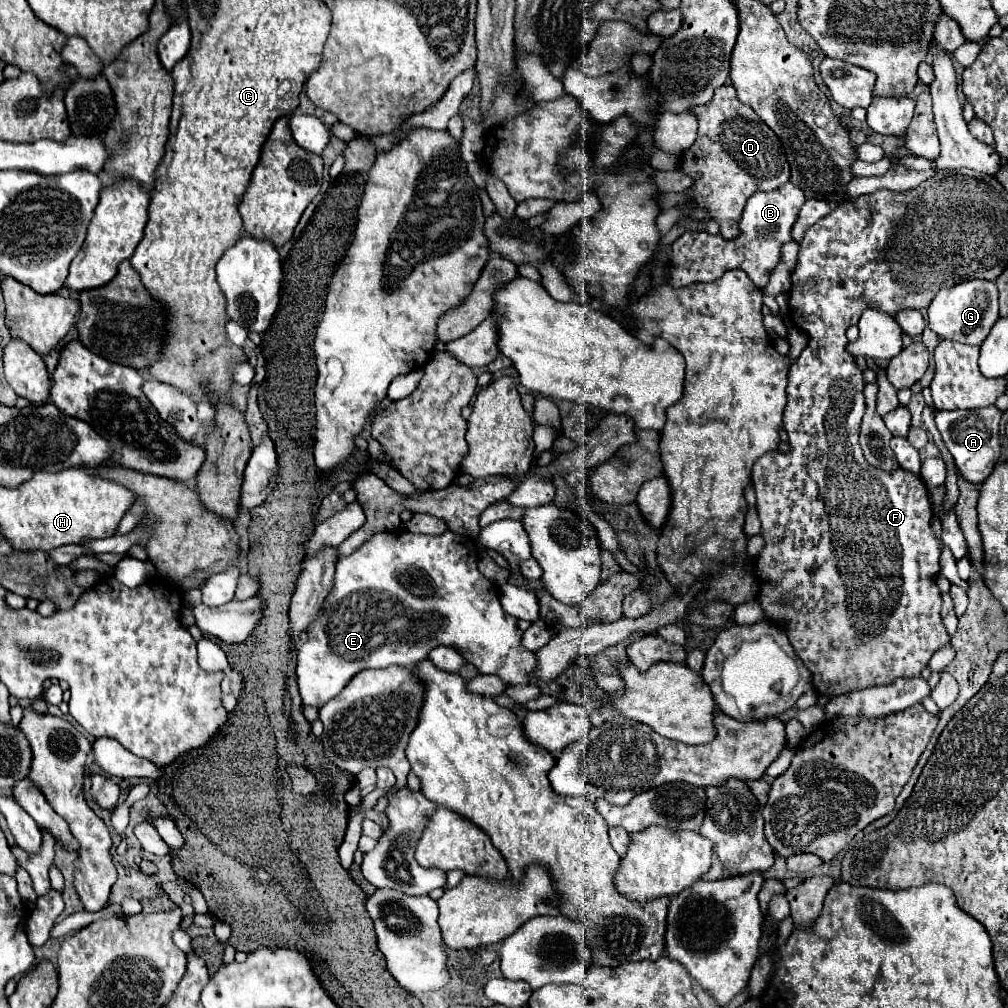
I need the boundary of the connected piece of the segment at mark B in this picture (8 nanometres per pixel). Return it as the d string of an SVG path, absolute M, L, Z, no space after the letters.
M791 181L773 191L753 193L745 205L745 211L739 219L737 239L725 239L723 235L707 235L705 231L685 231L675 243L669 261L669 283L673 287L685 287L695 281L715 281L725 271L743 269L749 279L763 289L769 283L773 269L781 261L781 247L789 241L793 223L801 205L807 201L805 193Z

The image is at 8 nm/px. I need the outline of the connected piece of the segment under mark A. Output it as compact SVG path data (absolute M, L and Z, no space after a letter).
M995 405L985 409L955 409L955 411L937 411L935 423L941 433L941 439L945 447L951 451L955 465L959 467L963 479L971 483L983 483L985 477L993 471L997 459L999 459L999 421L1003 417L1003 411Z

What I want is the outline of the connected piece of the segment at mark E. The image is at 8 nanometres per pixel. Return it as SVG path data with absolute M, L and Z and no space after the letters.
M405 529L377 533L357 551L343 557L337 563L333 589L307 627L309 639L297 647L297 683L303 705L323 707L359 671L385 669L389 665L411 667L439 645L457 649L481 673L499 675L507 685L529 683L535 655L521 647L523 631L519 631L517 619L501 609L497 587L477 569L477 557L477 541L449 529L441 535L409 533Z

